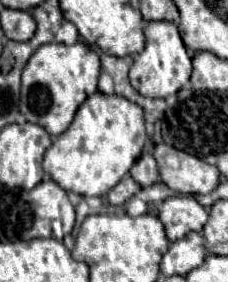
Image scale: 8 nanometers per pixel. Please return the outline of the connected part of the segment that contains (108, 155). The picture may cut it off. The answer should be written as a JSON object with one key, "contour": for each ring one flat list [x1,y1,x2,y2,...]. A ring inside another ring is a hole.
{"contour":[[95,93,77,109,69,129,61,133,45,151,43,169,65,191,73,191,83,197,101,197,129,173,131,165,143,151,145,139,143,111,137,103,131,103,119,95]]}

